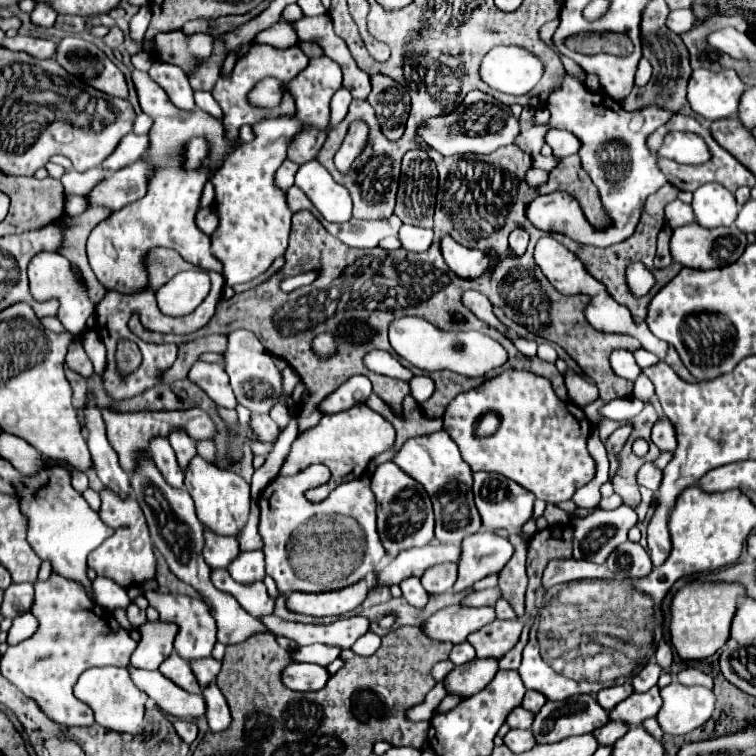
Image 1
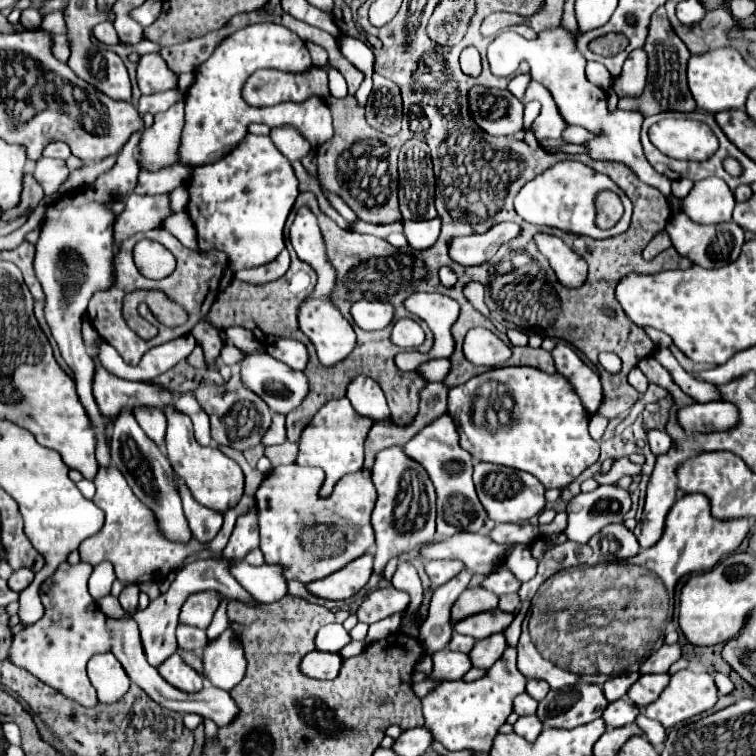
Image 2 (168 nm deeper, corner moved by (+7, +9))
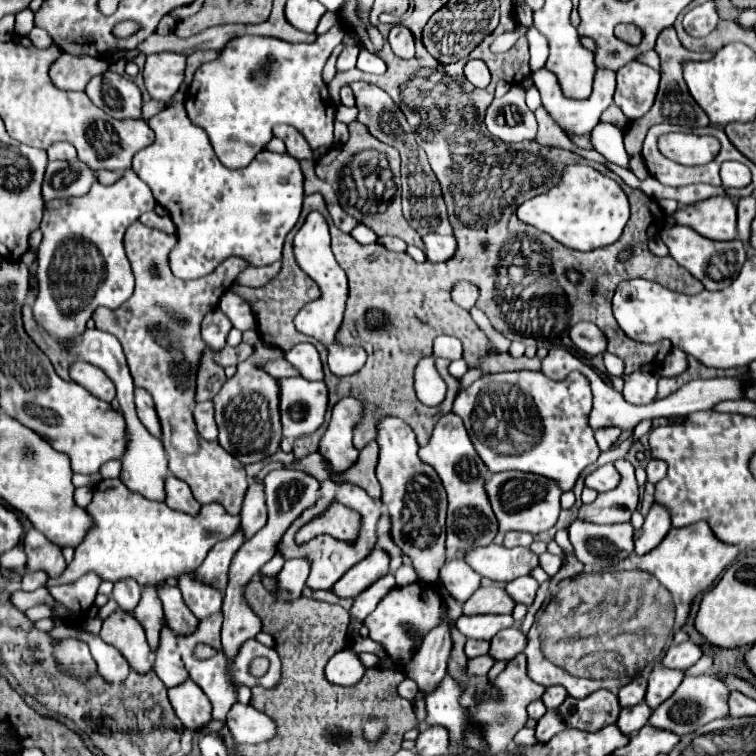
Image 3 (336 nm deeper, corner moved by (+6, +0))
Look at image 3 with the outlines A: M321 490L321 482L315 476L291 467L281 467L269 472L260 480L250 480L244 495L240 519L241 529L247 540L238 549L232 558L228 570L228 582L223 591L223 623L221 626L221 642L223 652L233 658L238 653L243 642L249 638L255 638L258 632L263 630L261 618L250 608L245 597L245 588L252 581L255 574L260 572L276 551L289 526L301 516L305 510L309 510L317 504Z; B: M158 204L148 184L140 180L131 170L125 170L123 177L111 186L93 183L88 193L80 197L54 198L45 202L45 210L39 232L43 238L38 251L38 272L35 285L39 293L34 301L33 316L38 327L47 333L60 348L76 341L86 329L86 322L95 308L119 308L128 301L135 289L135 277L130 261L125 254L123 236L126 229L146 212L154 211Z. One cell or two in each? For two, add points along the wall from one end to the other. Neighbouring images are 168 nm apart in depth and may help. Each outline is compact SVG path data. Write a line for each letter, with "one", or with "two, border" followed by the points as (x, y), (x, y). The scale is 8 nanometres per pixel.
A: two, border (262, 480), (266, 520), (264, 525), (247, 539)
B: one

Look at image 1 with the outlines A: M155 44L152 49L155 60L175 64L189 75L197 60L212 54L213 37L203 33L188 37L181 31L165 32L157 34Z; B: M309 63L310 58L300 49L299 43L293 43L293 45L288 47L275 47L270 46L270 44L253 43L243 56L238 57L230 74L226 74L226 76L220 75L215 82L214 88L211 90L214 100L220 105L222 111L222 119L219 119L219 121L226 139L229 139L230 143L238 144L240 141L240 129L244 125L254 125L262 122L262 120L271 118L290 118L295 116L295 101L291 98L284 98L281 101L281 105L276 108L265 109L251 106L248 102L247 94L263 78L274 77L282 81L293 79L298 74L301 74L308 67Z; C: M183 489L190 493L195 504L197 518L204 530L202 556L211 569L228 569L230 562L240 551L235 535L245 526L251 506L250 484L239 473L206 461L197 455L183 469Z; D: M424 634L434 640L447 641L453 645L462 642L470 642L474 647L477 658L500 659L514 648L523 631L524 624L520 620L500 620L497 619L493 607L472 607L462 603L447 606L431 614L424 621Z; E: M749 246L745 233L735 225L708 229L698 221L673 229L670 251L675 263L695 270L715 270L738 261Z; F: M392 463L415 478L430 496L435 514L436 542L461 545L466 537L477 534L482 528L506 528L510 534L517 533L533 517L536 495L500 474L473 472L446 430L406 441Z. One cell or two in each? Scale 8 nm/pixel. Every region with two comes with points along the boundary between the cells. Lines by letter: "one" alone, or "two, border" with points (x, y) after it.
A: one
B: one
C: two, border (205, 527), (209, 527), (217, 533), (234, 536)
D: two, border (497, 619), (486, 623), (476, 631), (472, 631), (466, 637), (467, 640)
E: one
F: two, border (473, 472), (473, 499), (483, 527)

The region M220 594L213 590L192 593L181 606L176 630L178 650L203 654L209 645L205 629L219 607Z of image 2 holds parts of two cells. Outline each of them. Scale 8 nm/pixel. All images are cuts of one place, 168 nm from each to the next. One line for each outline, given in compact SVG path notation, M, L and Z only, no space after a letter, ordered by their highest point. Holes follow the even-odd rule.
M213 590L192 593L181 606L178 624L205 630L219 607L220 594Z
M178 624L176 630L178 650L203 654L203 650L209 645L209 639L205 630L196 629L194 626Z

